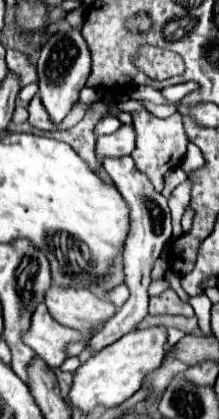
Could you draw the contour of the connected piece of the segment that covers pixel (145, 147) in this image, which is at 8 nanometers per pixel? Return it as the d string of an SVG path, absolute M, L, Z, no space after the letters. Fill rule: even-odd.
M146 110L140 112L132 112L134 116L134 130L136 130L136 148L132 152L132 160L138 166L138 170L142 170L142 174L146 174L150 178L150 182L154 184L154 190L160 192L162 190L162 182L164 182L164 174L178 166L186 154L186 146L188 146L188 136L184 132L184 124L182 124L182 116L176 112L170 118L156 118Z

